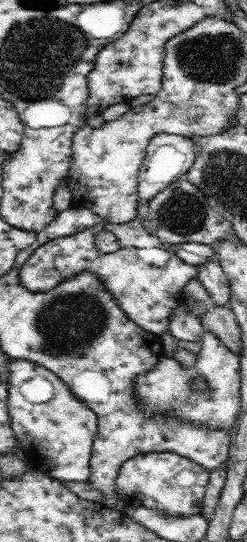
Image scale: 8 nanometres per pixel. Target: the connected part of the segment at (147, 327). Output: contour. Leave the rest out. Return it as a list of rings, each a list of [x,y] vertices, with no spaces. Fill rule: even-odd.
[[[136,214],[130,221],[126,223],[106,223],[98,220],[92,226],[73,234],[63,235],[62,237],[47,241],[40,247],[37,247],[32,255],[25,261],[18,275],[19,283],[28,292],[50,292],[55,289],[59,283],[70,280],[71,278],[84,274],[94,274],[100,282],[110,292],[116,308],[120,308],[132,323],[138,325],[140,330],[161,337],[163,333],[169,330],[170,317],[174,311],[183,304],[184,287],[190,280],[196,279],[199,269],[195,266],[182,261],[174,248],[165,246],[160,238],[152,235],[150,230],[146,230],[142,224],[142,219]],[[112,230],[118,241],[120,249],[116,253],[98,253],[93,246],[93,237],[97,231]]]

